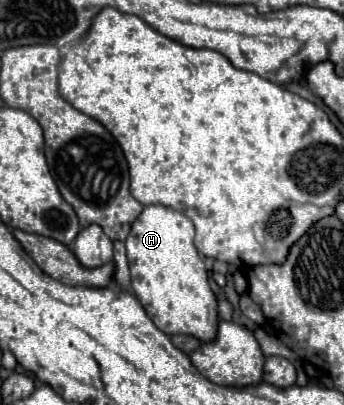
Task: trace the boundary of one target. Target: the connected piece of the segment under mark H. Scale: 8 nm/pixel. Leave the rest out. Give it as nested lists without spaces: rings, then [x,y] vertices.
[[[148,205],[126,237],[132,289],[148,317],[166,335],[186,333],[200,341],[212,341],[218,329],[218,303],[208,283],[208,271],[194,247],[194,223],[180,211],[164,205]]]

